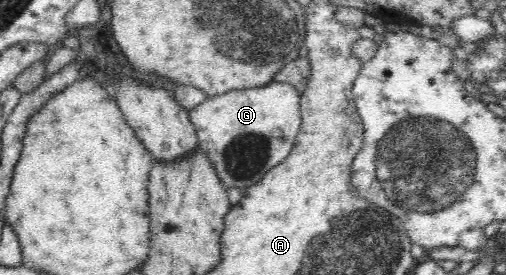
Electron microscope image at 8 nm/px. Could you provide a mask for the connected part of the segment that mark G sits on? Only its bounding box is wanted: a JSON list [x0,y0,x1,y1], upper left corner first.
[189,80,301,192]

